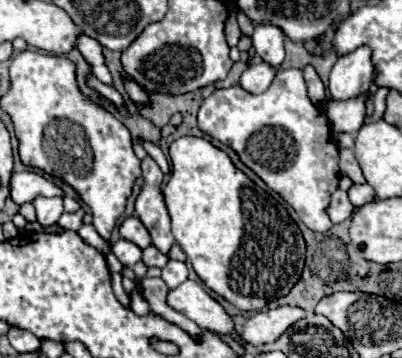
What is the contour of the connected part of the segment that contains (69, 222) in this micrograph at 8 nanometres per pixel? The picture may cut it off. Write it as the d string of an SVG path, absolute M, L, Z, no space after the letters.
M80 207L80 209L78 209L78 211L74 211L74 213L64 213L64 215L60 217L58 225L60 225L62 229L78 231L78 229L82 227L82 217L84 217L84 209Z

